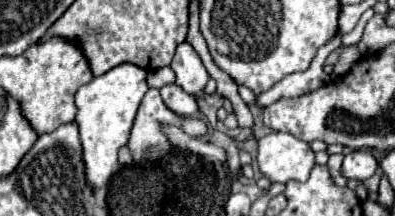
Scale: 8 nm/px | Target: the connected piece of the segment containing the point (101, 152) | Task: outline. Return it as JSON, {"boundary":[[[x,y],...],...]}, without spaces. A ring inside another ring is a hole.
{"boundary":[[[119,64],[105,72],[99,78],[93,78],[89,84],[81,86],[75,104],[79,108],[75,122],[79,124],[81,144],[83,144],[83,160],[87,168],[87,182],[97,190],[101,188],[117,170],[117,154],[127,144],[129,132],[135,120],[135,112],[141,104],[141,98],[149,90],[147,86],[147,70],[135,64]]]}

